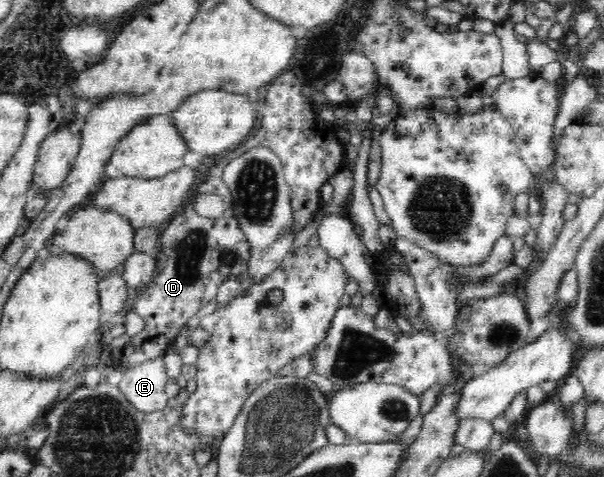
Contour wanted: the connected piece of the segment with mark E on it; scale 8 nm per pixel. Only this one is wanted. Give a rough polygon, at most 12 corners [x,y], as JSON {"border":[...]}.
{"border":[[163,356],[125,369],[120,394],[141,413],[163,409],[173,382]]}

